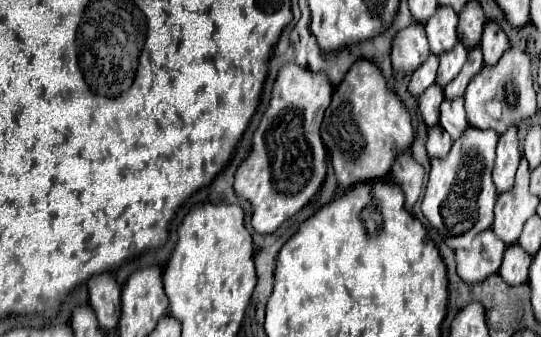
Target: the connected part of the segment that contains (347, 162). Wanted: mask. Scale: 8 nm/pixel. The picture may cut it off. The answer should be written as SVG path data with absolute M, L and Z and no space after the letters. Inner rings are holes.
M358 59L332 95L332 103L324 113L320 135L332 155L340 187L348 189L360 181L382 179L388 175L392 159L412 145L414 127L398 95L388 89L380 67L368 59Z

